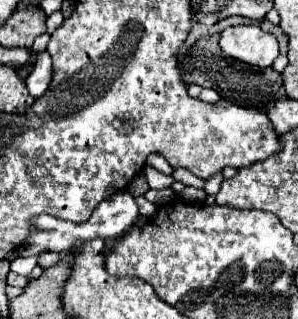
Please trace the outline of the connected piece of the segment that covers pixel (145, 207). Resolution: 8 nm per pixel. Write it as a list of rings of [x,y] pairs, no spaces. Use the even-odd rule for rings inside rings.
[[[144,196],[137,197],[136,202],[138,203],[140,214],[148,218],[153,217],[153,214],[160,208],[159,205],[151,203],[145,199]]]

